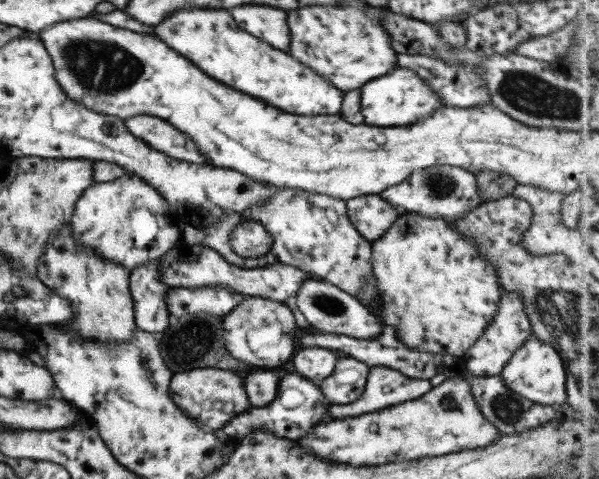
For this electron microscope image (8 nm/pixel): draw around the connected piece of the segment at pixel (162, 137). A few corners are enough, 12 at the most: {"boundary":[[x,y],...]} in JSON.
{"boundary":[[135,115],[126,131],[169,158],[206,163],[193,141],[163,119]]}

